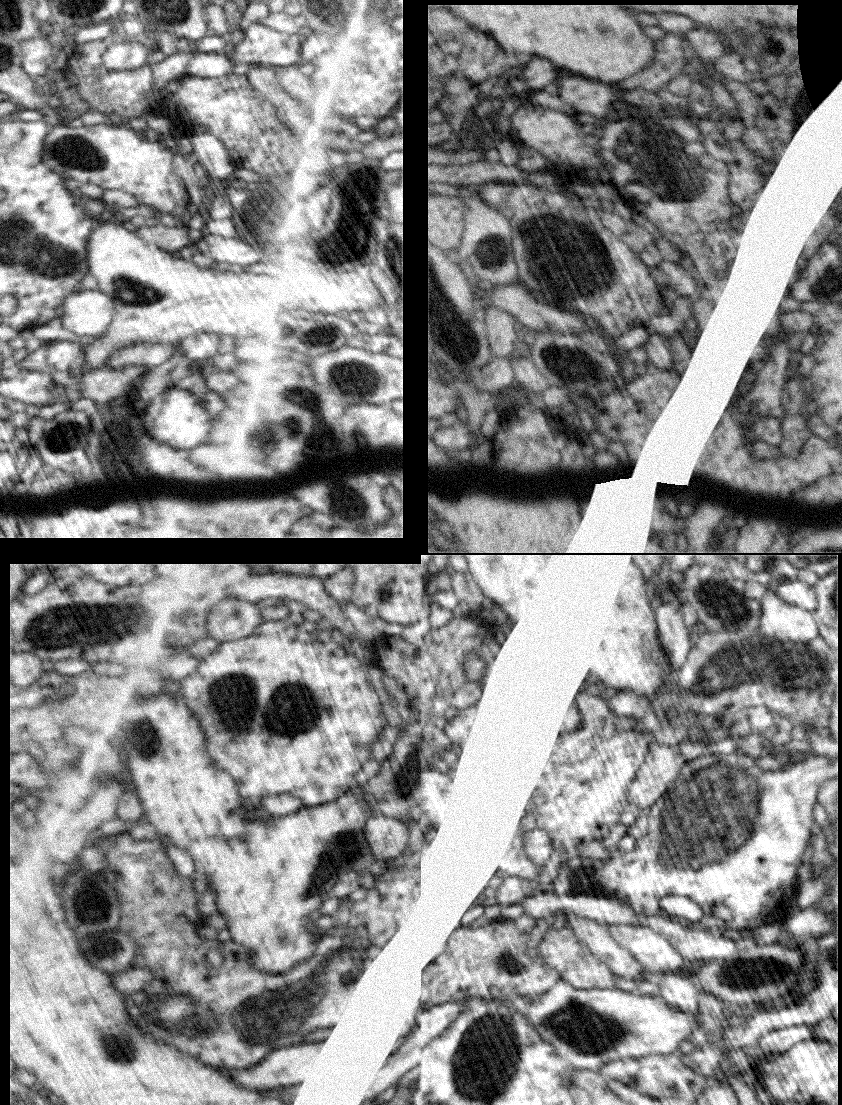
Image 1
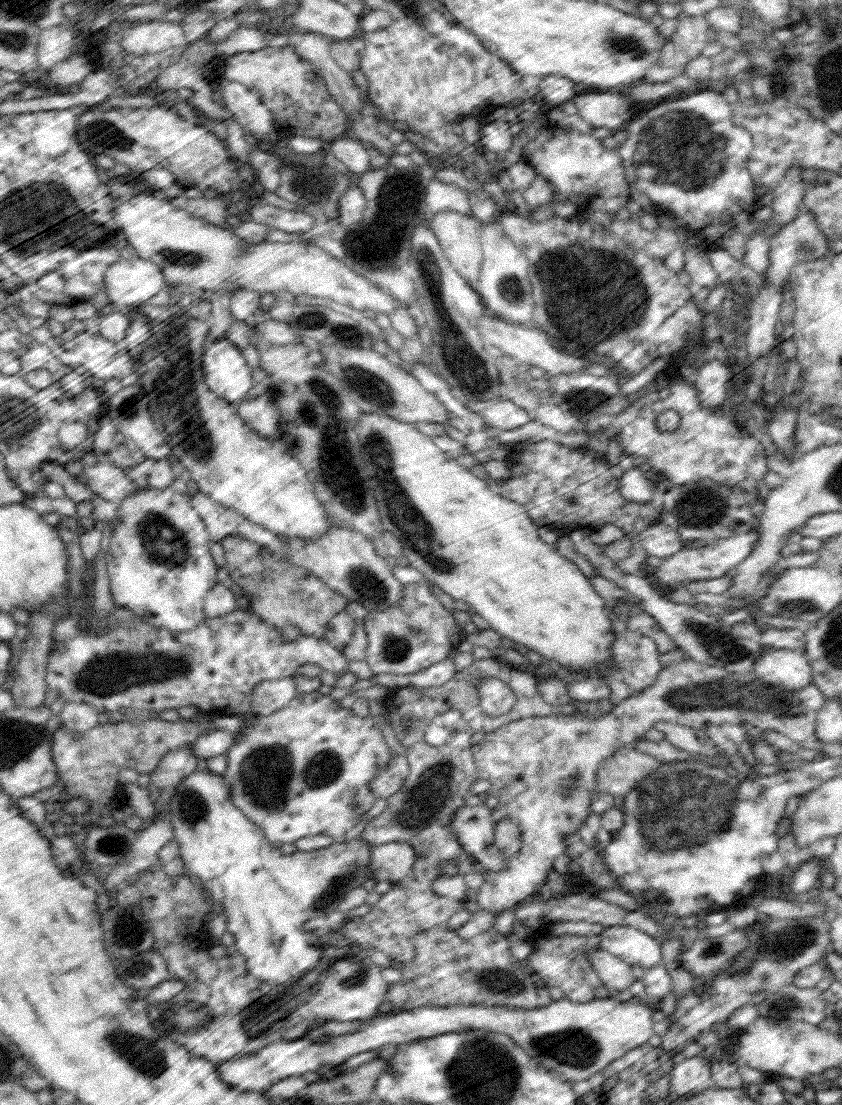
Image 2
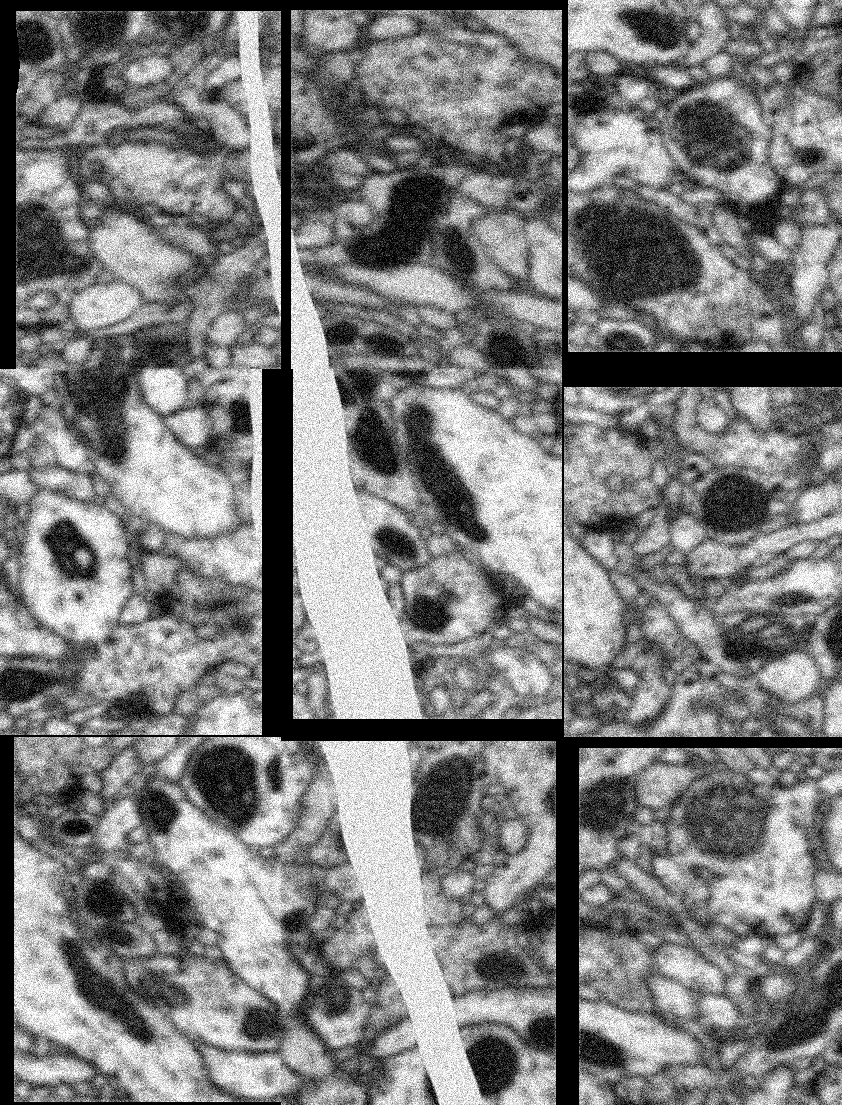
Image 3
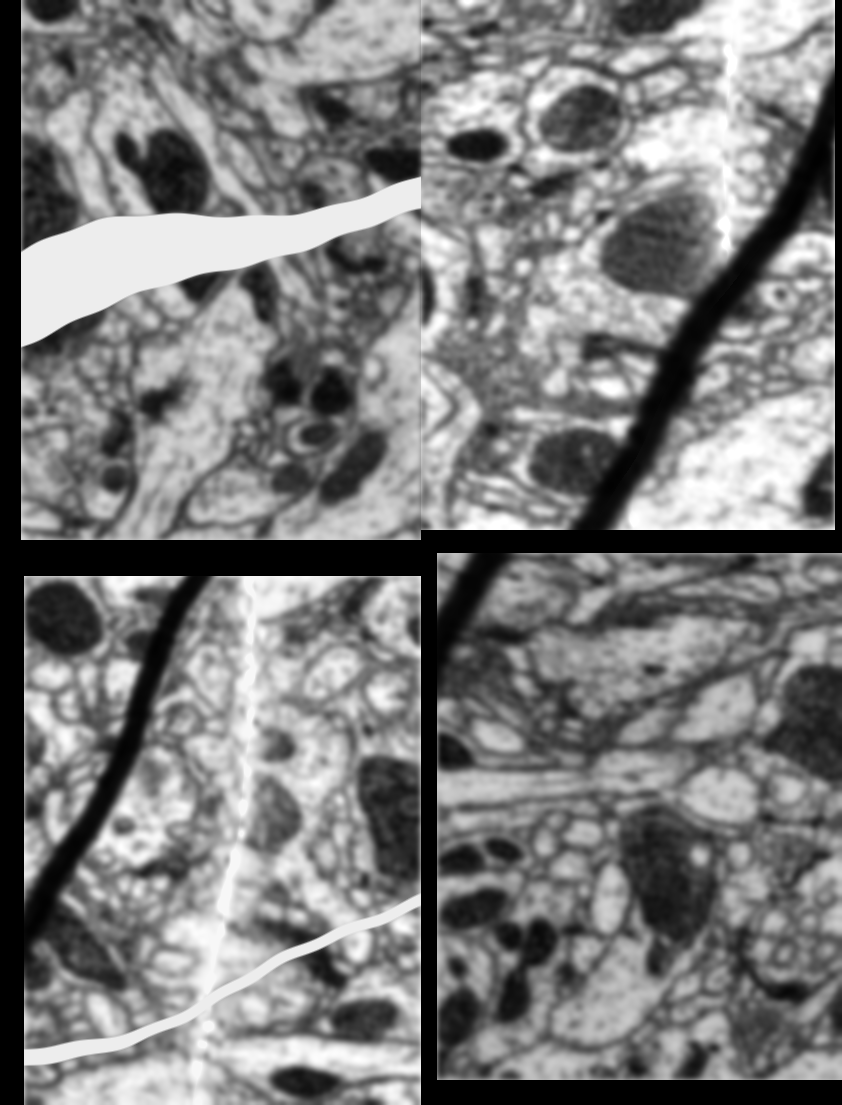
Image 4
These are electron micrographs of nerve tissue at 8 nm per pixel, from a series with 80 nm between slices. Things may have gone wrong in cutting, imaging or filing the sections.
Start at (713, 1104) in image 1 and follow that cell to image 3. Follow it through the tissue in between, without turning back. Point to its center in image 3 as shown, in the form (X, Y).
(767, 1102)

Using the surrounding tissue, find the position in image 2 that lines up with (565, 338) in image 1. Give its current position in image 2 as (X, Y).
(592, 379)

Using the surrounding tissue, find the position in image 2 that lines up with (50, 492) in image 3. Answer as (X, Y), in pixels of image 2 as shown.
(134, 483)

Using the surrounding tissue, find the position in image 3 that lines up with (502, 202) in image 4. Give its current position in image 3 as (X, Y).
(790, 216)

